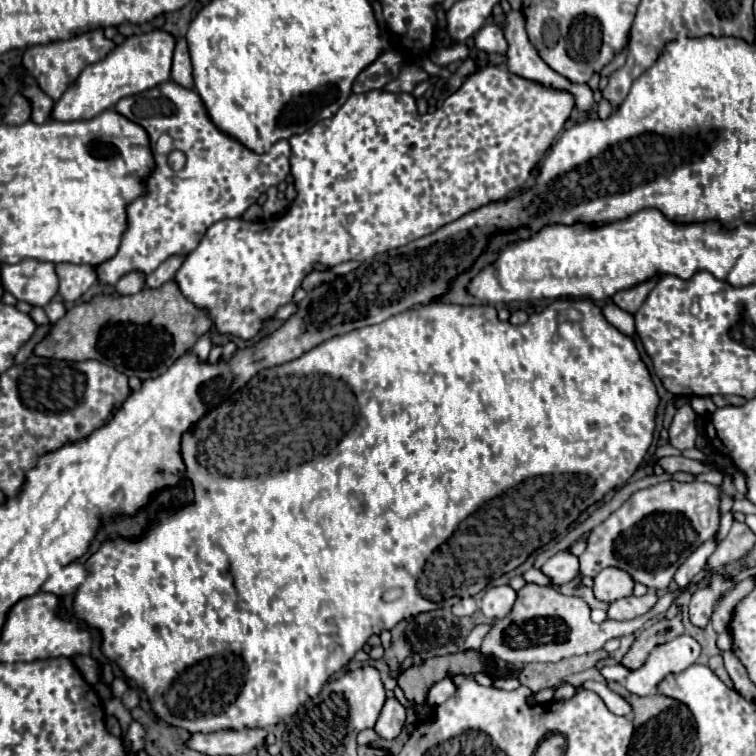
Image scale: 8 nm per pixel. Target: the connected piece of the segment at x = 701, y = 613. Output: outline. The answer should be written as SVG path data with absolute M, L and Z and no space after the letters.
M716 573L708 579L706 587L698 587L692 593L692 601L690 601L690 623L704 627L710 621L712 609L716 607L716 603L720 601L720 597L732 589L730 579L724 579L722 573Z

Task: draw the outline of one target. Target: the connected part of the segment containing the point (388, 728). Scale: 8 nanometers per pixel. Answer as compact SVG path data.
M392 697L386 699L374 729L382 739L396 739L404 727L404 721L406 721L406 709L396 697Z

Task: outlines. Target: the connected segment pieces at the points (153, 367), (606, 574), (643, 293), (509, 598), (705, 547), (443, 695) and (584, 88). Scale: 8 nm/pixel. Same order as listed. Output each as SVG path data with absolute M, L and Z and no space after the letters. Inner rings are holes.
M168 281L160 289L142 289L128 297L98 295L90 303L74 305L52 325L50 335L36 345L34 353L64 361L98 359L126 377L140 377L146 381L162 375L210 329L212 321L184 299L180 289L176 289L176 283Z
M606 567L594 577L594 595L600 601L616 601L622 597L630 597L634 591L636 581L630 577L630 573L618 569L618 567Z
M650 279L650 281L646 281L646 283L640 283L640 285L632 287L632 289L620 291L620 293L616 293L616 295L612 297L612 301L614 301L620 309L624 309L626 313L634 315L634 313L640 309L640 305L644 303L644 299L648 297L648 293L652 291L654 283L656 283L656 279Z
M510 585L492 587L484 593L480 609L488 619L504 619L516 601L516 591Z
M716 537L704 541L704 543L678 567L678 571L676 571L676 575L674 575L674 581L676 581L680 587L686 587L686 585L692 581L692 577L704 567L706 559L714 553L716 547L718 547L718 539L716 539Z
M446 677L444 681L436 683L436 685L430 689L428 701L432 701L434 705L440 705L440 703L444 703L446 699L450 699L454 693L456 693L456 685L454 685L454 681L452 681L450 677Z
M568 85L568 91L574 95L574 107L578 109L578 111L582 111L582 113L586 113L586 111L590 111L590 107L592 107L592 89L588 87L588 85Z

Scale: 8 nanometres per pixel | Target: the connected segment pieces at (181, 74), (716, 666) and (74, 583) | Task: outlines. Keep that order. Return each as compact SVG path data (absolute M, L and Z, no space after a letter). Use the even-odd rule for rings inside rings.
M180 37L174 47L174 59L172 59L172 81L176 81L182 87L192 87L192 63L188 55L186 39Z
M714 655L712 659L710 659L710 663L708 663L708 667L728 685L728 687L732 687L732 681L730 681L730 677L728 677L728 673L726 673L726 669L724 669L724 663L722 663L722 655Z
M68 563L66 567L62 567L60 571L52 573L44 585L42 585L42 591L46 593L54 593L58 597L66 597L66 595L72 595L84 581L86 577L86 569L82 563Z

